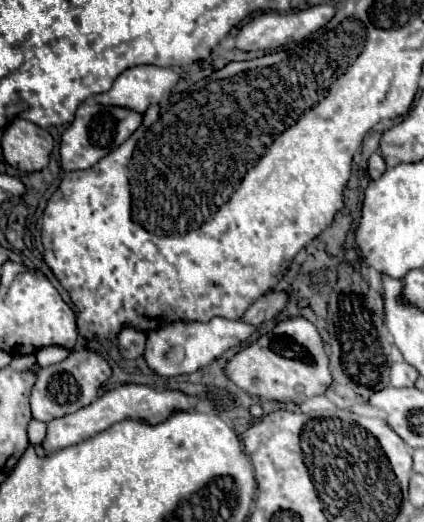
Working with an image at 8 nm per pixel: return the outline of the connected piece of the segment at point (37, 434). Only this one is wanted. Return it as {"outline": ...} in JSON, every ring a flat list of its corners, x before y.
{"outline":[[32,419,28,423,28,439,30,439,30,443,34,447,38,447,38,445,42,445,44,437,46,437,46,425,44,423,38,423,36,419]]}

